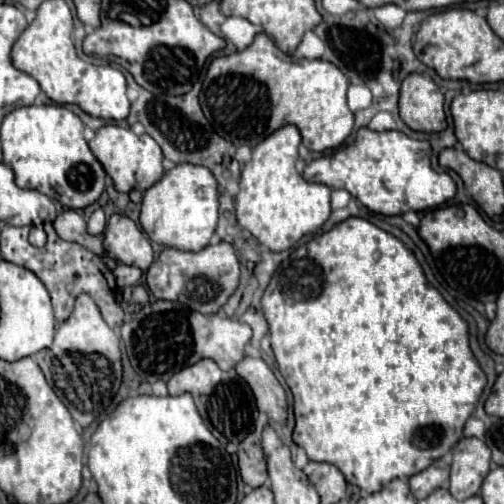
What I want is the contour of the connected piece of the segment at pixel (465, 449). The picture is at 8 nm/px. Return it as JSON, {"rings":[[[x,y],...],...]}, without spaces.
{"rings":[[[461,438],[453,448],[449,492],[457,500],[475,496],[491,466],[491,452],[479,438]]]}

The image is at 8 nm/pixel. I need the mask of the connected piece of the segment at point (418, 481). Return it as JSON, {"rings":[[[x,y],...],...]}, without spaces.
{"rings":[[[435,460],[427,470],[409,478],[409,488],[417,500],[429,496],[449,478],[449,464],[443,460]]]}

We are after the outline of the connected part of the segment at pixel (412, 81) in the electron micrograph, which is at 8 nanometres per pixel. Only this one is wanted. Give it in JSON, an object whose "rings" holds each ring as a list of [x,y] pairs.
{"rings":[[[409,74],[401,84],[399,114],[401,120],[419,132],[441,132],[447,128],[443,94],[425,74]]]}

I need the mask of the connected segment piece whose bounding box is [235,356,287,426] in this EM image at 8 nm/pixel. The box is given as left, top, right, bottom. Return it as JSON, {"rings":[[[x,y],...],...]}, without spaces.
{"rings":[[[245,358],[237,364],[237,374],[251,386],[257,410],[265,412],[275,424],[285,426],[287,422],[287,396],[271,368],[261,358]]]}

